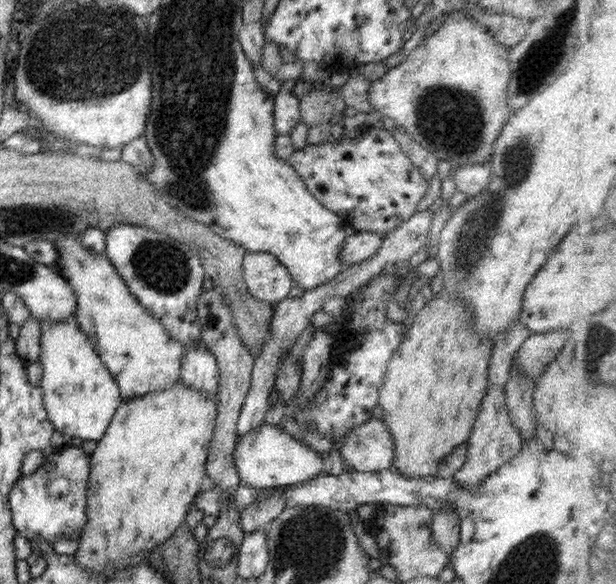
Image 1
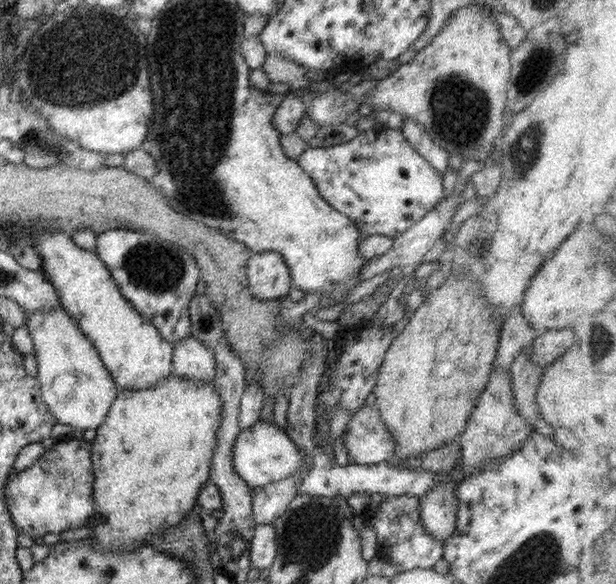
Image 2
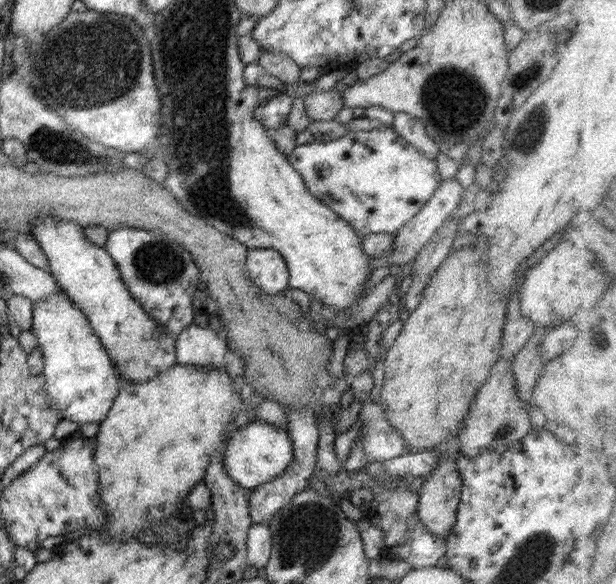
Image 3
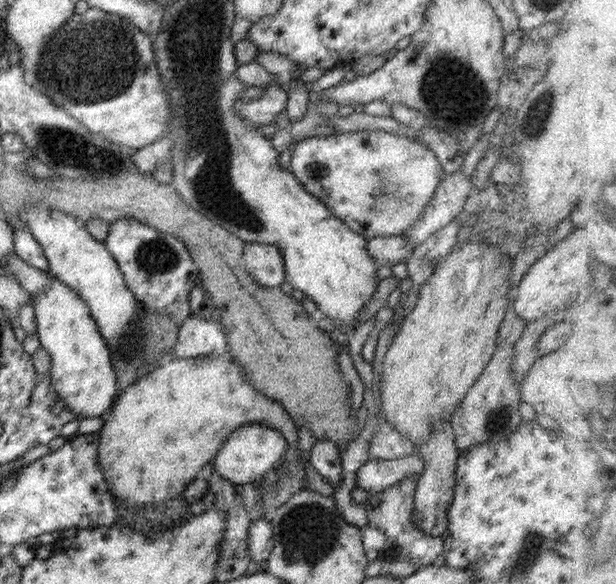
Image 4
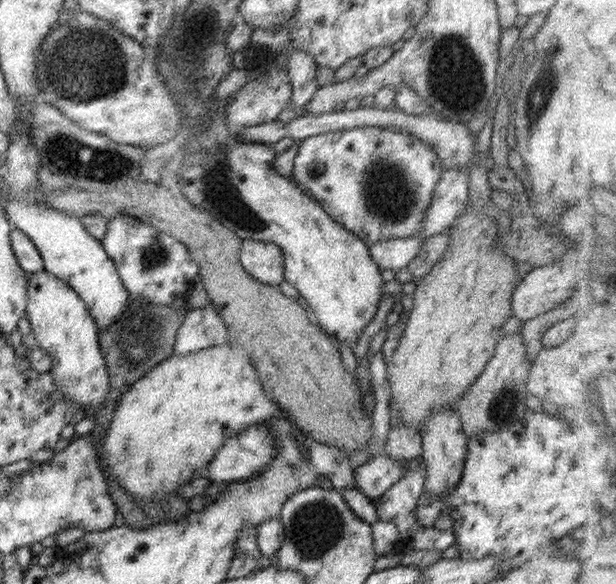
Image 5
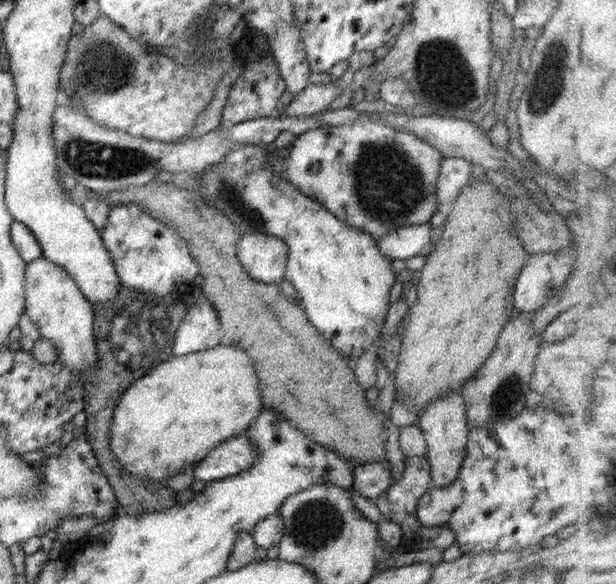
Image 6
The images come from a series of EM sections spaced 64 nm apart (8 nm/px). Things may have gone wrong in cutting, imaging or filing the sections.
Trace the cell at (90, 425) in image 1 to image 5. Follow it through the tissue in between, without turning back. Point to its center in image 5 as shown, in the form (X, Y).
(64, 327)

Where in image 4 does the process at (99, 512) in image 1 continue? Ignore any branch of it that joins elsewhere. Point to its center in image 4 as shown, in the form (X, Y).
(166, 428)

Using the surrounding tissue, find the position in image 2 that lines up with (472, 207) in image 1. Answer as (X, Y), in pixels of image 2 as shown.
(478, 210)

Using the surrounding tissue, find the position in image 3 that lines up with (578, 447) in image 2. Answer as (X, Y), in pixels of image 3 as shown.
(576, 447)

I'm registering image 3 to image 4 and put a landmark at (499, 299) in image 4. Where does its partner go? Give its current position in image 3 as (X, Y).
(502, 299)

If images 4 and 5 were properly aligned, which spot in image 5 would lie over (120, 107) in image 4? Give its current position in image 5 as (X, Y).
(112, 110)

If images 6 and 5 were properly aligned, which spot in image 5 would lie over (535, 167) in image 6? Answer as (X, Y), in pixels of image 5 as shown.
(536, 176)

